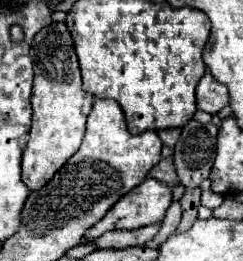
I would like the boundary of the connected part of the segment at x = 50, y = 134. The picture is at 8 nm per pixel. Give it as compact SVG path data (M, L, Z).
M51 23L41 29L33 39L31 57L35 65L35 79L31 91L33 123L21 165L23 183L31 191L39 191L53 179L53 175L65 165L65 161L73 153L77 153L85 135L85 121L93 105L93 95L81 89L81 71L71 33L67 31L65 23Z

